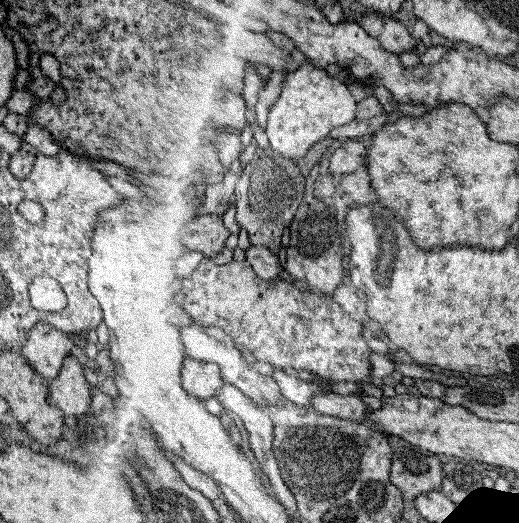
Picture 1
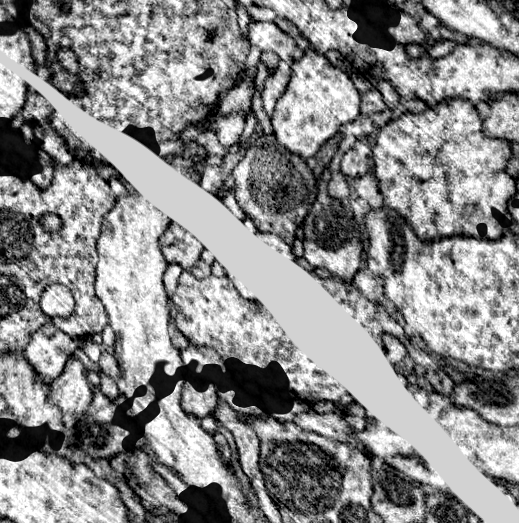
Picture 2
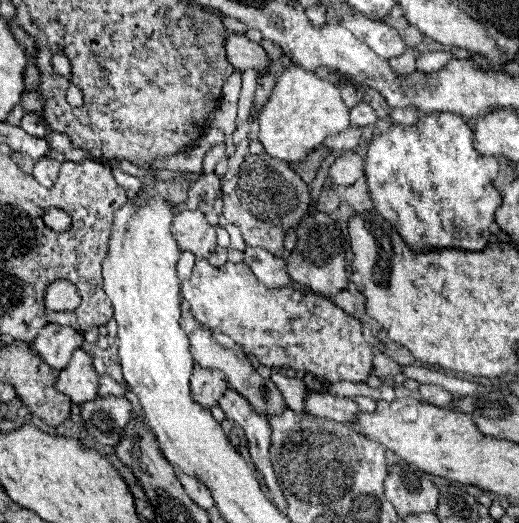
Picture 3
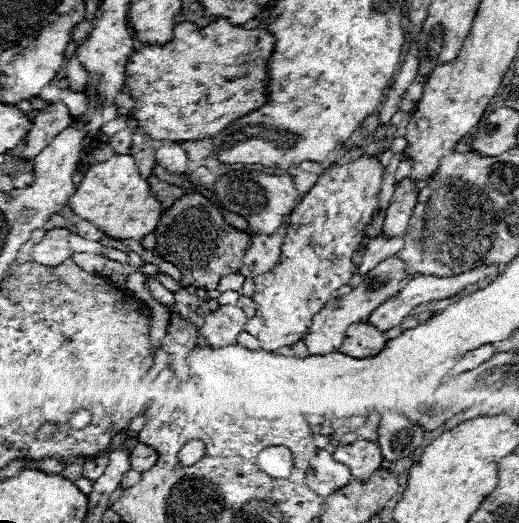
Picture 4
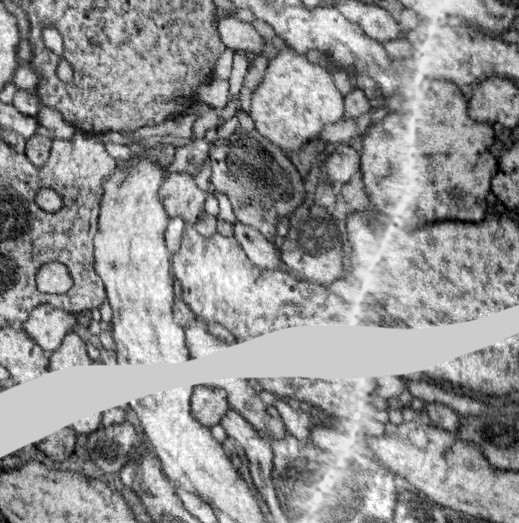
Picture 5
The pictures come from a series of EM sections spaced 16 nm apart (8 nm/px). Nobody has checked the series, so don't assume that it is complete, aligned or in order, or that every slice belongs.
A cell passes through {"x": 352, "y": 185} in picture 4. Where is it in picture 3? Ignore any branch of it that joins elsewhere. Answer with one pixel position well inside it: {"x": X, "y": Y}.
{"x": 286, "y": 329}

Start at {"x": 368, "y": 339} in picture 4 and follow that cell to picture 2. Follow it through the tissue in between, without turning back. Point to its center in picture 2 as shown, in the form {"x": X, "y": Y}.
{"x": 200, "y": 398}

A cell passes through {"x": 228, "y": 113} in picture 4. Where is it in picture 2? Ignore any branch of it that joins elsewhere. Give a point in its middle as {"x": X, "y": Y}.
{"x": 436, "y": 169}

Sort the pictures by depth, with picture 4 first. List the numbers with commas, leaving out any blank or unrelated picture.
4, 3, 5, 1, 2

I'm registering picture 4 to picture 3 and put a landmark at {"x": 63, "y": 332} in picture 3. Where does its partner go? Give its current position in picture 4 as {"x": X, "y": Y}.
{"x": 315, "y": 467}

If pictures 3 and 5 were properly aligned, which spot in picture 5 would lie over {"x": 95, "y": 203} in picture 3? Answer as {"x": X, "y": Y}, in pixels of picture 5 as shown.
{"x": 86, "y": 180}

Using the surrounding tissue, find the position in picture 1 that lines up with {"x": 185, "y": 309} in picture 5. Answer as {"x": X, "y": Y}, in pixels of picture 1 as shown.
{"x": 183, "y": 313}

